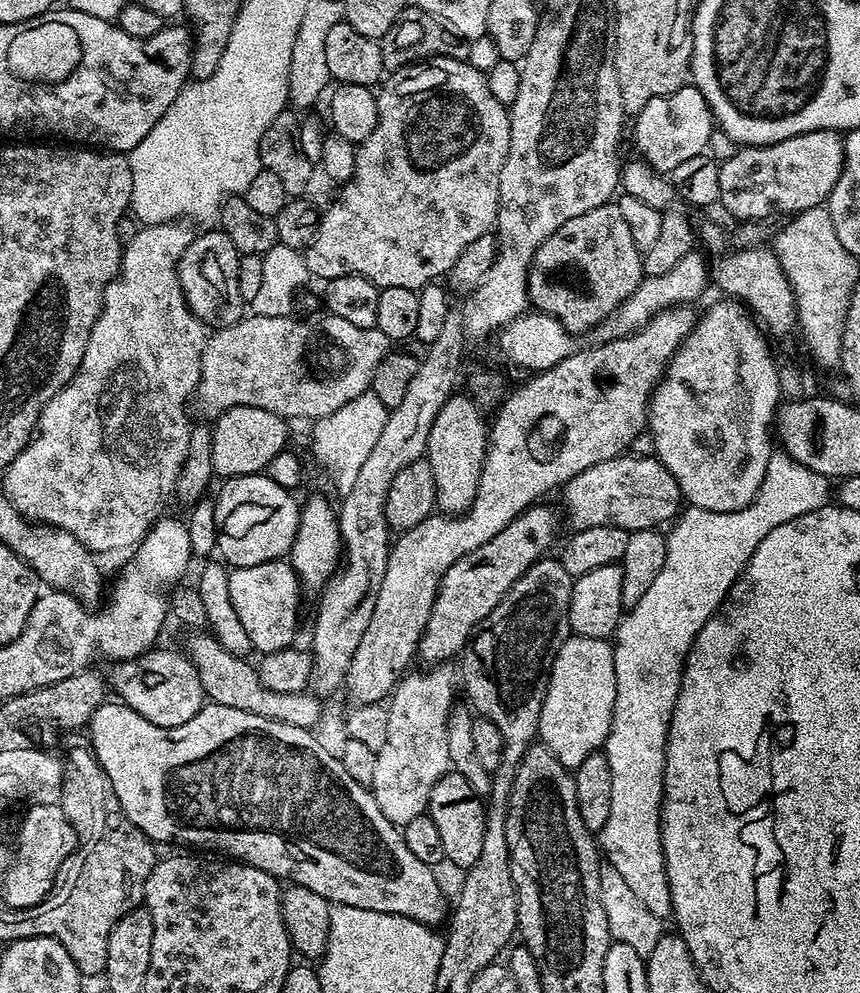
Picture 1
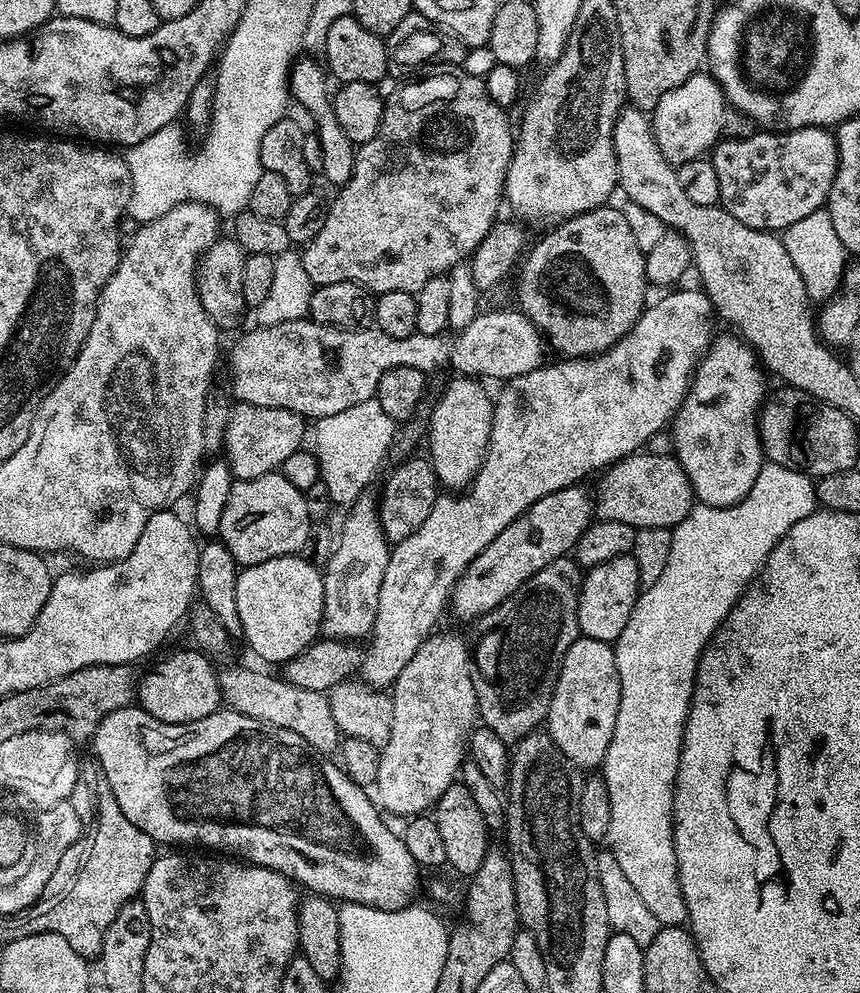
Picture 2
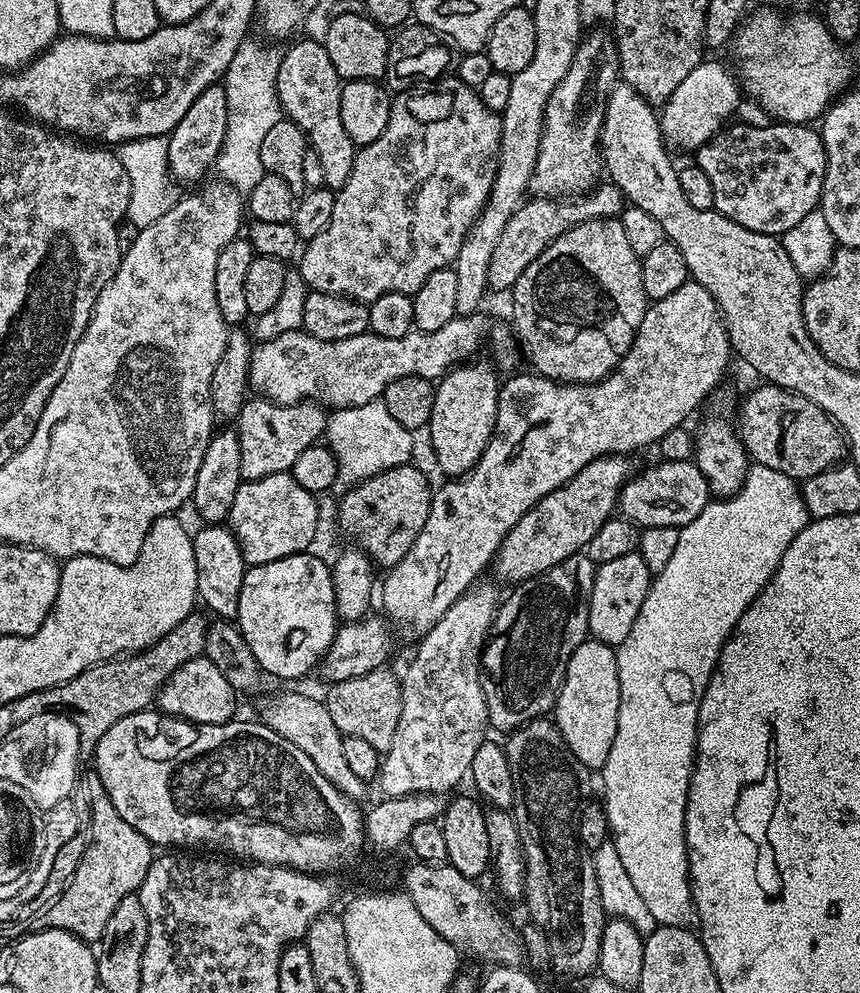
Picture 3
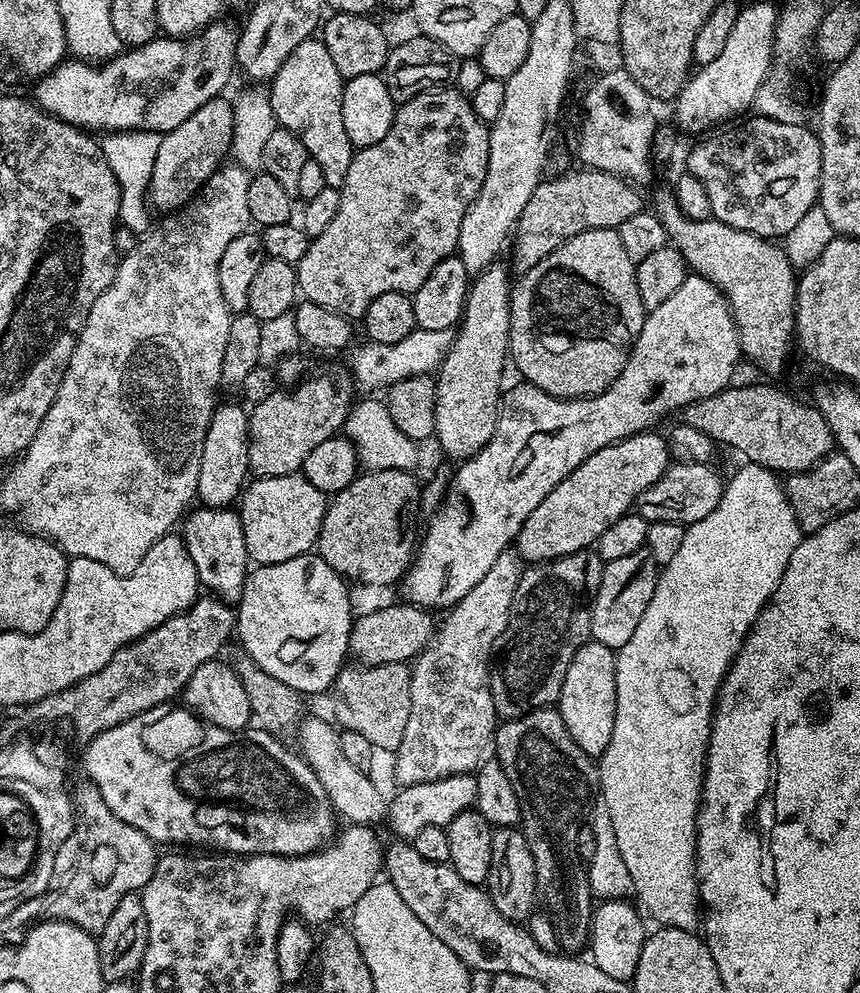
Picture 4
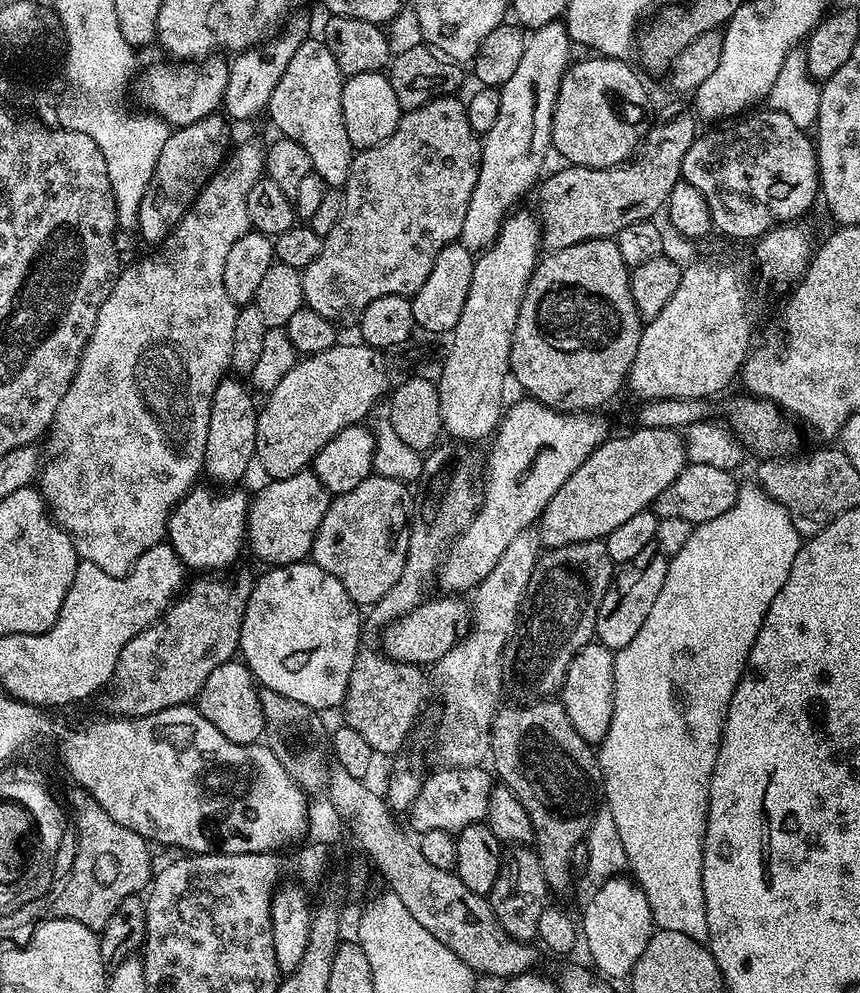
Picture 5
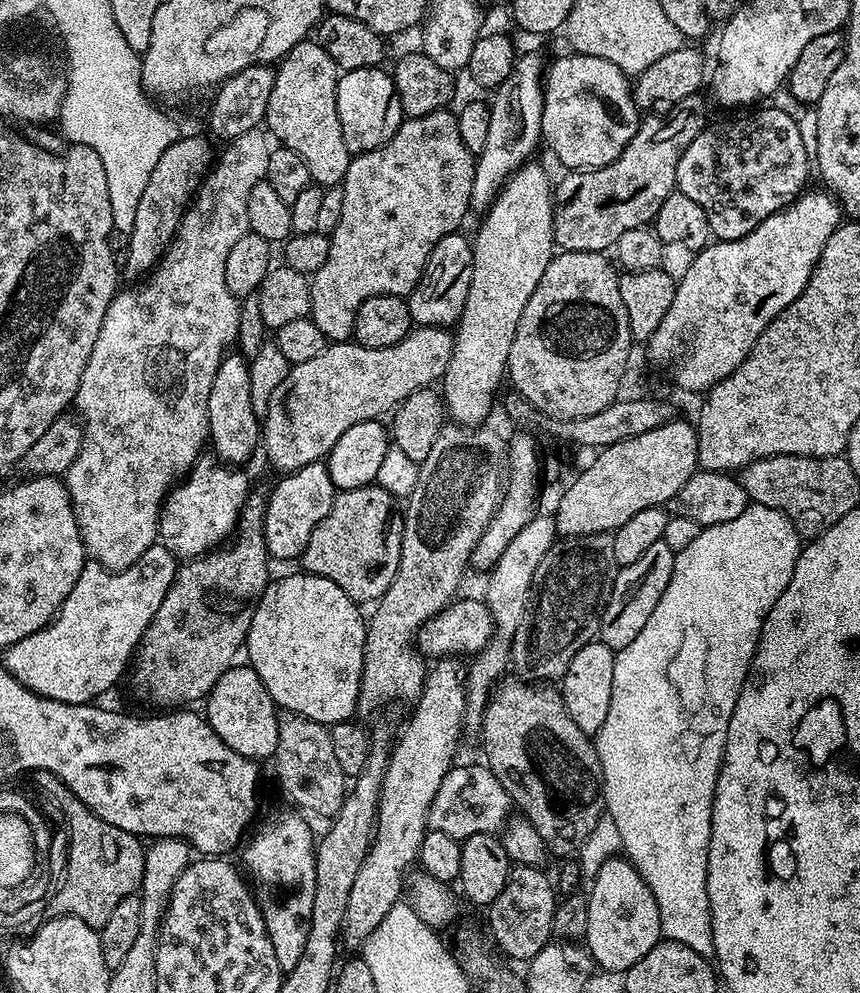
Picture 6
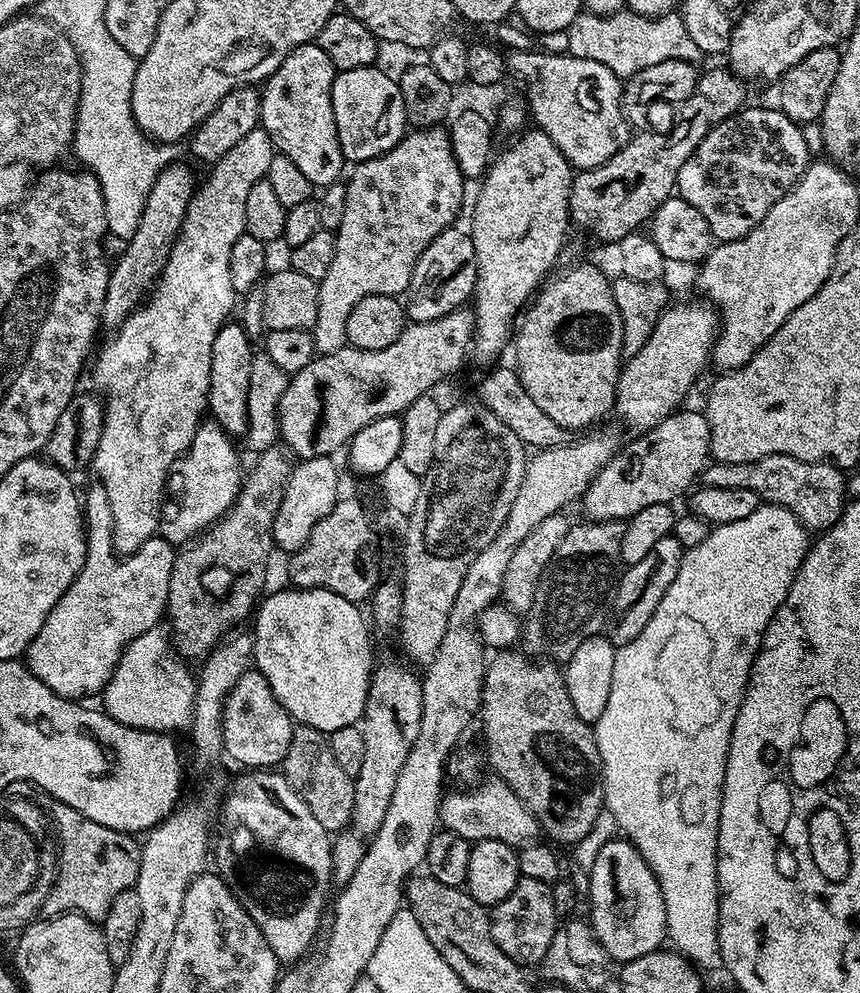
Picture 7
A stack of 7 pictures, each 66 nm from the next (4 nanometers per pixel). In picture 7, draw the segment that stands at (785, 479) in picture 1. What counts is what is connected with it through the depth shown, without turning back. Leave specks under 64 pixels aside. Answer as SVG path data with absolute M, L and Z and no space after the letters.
M761 503L746 518L739 522L715 525L698 546L687 549L682 558L682 566L678 566L678 578L670 582L670 590L662 594L662 602L658 602L658 610L654 610L654 618L642 626L642 634L628 644L621 644L614 654L614 678L610 682L610 699L606 701L606 710L602 710L602 718L598 718L594 725L596 745L604 771L604 806L607 812L614 814L617 829L633 844L646 858L652 873L658 878L658 886L662 890L662 898L666 902L666 926L668 927L667 939L672 940L671 947L681 956L688 957L697 969L704 968L723 969L722 950L718 940L718 906L720 905L720 891L716 867L718 866L718 832L720 811L722 810L722 790L726 778L726 762L730 750L730 738L734 730L734 722L738 718L738 710L742 706L744 691L748 685L748 675L752 669L754 658L760 649L762 638L794 578L804 561L804 555L810 547L810 533L803 528L790 514L790 510L779 508L777 504Z

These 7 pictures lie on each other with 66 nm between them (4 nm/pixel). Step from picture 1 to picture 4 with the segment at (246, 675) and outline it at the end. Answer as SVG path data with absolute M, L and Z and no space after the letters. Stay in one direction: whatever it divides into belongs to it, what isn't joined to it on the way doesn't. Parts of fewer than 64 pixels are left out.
M310 716L301 719L298 725L298 737L300 736L298 750L312 767L314 774L318 774L318 782L322 782L326 790L332 811L337 817L344 819L345 816L348 824L376 826L379 820L381 823L386 816L386 796L384 800L383 794L376 789L376 784L368 772L358 770L358 766L347 760L346 754L342 751L337 725L332 722L327 724L320 716Z

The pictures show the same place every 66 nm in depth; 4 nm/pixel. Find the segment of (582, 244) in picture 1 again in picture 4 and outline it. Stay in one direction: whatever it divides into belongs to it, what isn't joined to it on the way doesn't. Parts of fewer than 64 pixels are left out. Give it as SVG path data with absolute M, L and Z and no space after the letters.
M603 228L602 230L582 230L582 234L574 234L558 250L546 254L542 262L538 262L528 272L519 277L520 281L515 281L512 290L512 301L510 302L510 330L508 331L508 350L511 363L516 363L516 368L521 372L523 379L529 384L538 386L546 394L556 396L560 400L580 400L584 396L596 396L600 392L605 392L611 384L622 374L626 366L628 356L632 352L634 342L644 325L646 309L638 294L638 282L636 281L636 261L626 254L626 249L622 246L622 238L615 228Z

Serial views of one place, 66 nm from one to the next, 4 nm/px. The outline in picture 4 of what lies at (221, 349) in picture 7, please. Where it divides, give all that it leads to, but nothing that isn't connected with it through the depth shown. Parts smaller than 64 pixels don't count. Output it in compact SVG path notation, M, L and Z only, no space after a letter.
M220 402L212 411L210 426L206 430L206 442L202 442L202 466L198 466L198 486L195 494L195 499L203 507L232 508L239 501L250 476L248 418L249 413L240 404Z

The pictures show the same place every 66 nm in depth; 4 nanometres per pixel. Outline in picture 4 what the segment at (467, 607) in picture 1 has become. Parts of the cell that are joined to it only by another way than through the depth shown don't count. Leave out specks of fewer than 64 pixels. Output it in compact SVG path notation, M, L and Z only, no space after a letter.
M656 430L640 432L636 436L598 450L598 454L590 454L590 458L586 458L586 462L582 462L582 466L578 466L574 474L562 478L562 482L558 482L558 486L554 486L554 490L550 490L550 494L542 498L542 502L530 514L530 518L526 518L514 541L515 551L519 552L529 565L533 565L591 549L609 526L614 526L618 518L633 511L641 494L650 486L654 486L654 482L658 482L658 478L662 478L664 471L670 467L668 441L658 433Z

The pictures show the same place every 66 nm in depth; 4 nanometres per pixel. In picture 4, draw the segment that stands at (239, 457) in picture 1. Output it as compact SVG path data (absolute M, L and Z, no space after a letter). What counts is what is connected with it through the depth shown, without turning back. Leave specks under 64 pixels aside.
M347 375L344 376L336 376L333 380L328 376L312 376L309 380L307 380L307 378L301 379L295 386L289 387L287 390L280 390L284 392L270 393L265 400L258 401L253 408L250 408L250 415L248 418L248 466L257 477L291 476L299 473L304 467L306 457L310 454L310 450L316 449L320 443L326 442L330 437L337 435L337 433L343 429L344 420L348 416L348 411L351 410L354 403L354 397L352 397L352 392L354 393L353 385L350 383L349 377Z

